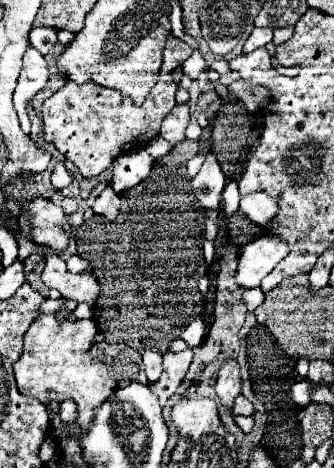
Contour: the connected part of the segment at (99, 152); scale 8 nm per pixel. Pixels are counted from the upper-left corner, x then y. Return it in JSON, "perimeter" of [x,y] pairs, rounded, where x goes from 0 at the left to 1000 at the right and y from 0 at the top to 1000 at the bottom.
{"perimeter":[[[506,77],[470,179],[434,205],[434,218],[422,226],[410,226],[386,205],[368,205],[350,192],[326,192],[278,175],[201,175],[195,188],[141,209],[123,231],[135,299],[153,303],[201,342],[213,342],[254,380],[296,376],[332,355],[350,329],[374,325],[392,312],[428,312],[476,286],[482,256],[524,226],[530,179],[518,175],[512,158],[536,137],[548,137],[572,120],[572,111],[578,103],[566,94],[542,90],[524,77]]]}

